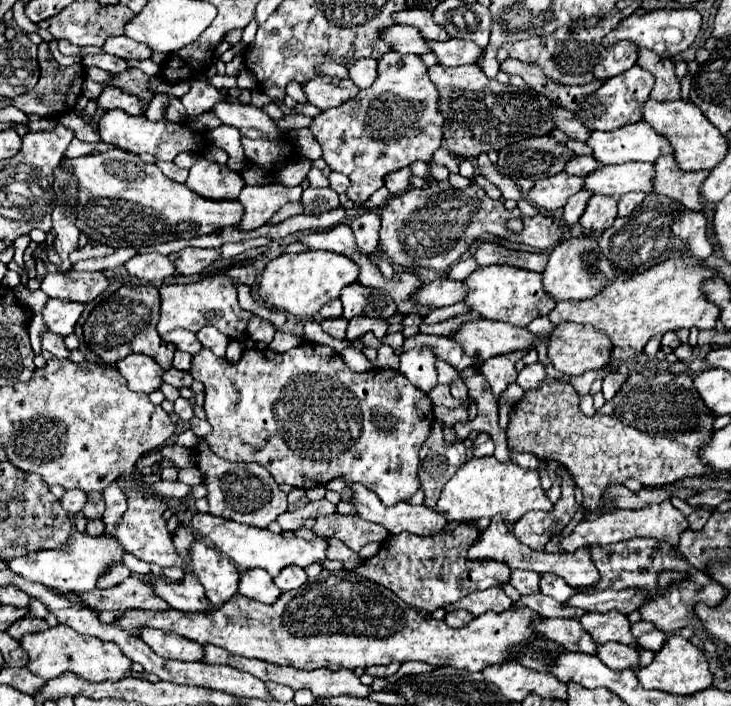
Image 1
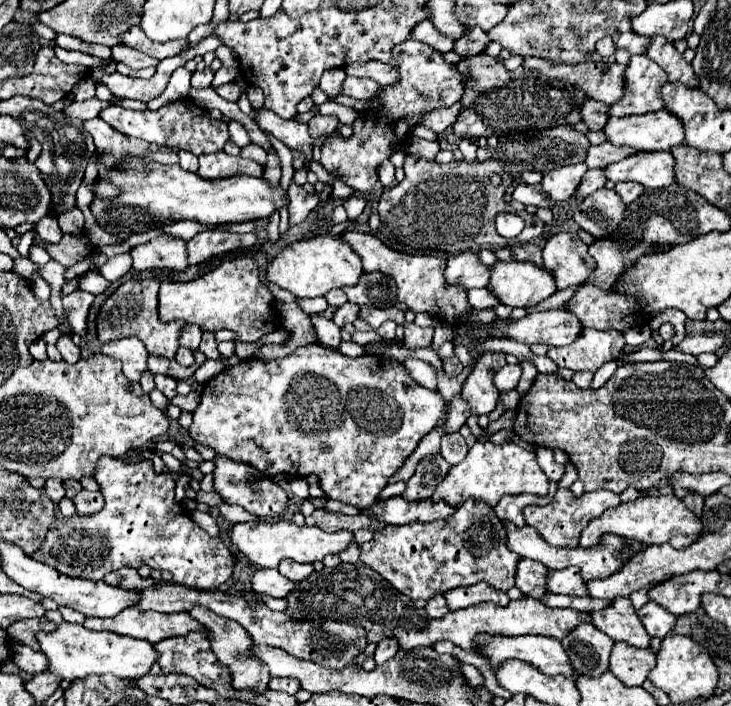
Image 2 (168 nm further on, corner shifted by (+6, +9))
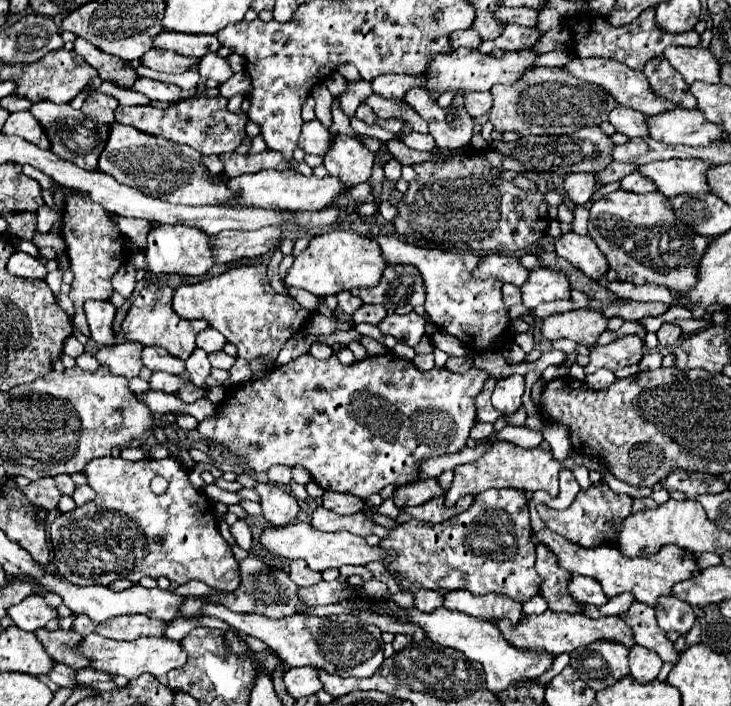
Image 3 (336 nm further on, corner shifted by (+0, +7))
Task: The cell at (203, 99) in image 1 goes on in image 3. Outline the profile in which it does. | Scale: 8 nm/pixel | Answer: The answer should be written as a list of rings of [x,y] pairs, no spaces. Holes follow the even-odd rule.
[[[211,53],[211,55],[203,57],[201,63],[199,63],[199,67],[201,67],[201,69],[199,69],[201,79],[205,79],[205,81],[213,79],[213,81],[217,81],[219,85],[223,85],[223,83],[233,75],[231,67],[227,65],[227,59],[219,57],[217,53]]]

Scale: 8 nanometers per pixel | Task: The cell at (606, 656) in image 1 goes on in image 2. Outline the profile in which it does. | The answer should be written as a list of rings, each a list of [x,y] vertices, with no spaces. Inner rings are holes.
[[[615,643],[611,651],[609,671],[617,675],[627,687],[639,687],[655,667],[655,653],[651,649],[629,647],[627,643]]]

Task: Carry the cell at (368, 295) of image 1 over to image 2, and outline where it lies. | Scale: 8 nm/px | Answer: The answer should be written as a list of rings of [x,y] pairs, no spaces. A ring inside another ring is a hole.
[[[363,273],[361,281],[353,287],[343,287],[347,299],[357,305],[373,305],[373,307],[393,307],[397,303],[397,285],[385,273]]]

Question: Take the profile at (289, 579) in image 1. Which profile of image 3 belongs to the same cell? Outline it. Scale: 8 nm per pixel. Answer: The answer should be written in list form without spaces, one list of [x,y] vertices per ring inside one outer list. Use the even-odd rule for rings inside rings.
[[[291,561],[289,577],[299,587],[311,587],[311,585],[321,581],[321,573],[313,571],[313,569],[307,569],[307,565],[303,565],[303,561]]]

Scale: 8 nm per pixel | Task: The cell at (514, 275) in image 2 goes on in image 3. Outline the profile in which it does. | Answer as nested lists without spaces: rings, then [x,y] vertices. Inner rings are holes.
[[[531,269],[529,279],[521,285],[523,305],[533,311],[539,303],[555,301],[555,299],[569,299],[569,281],[563,273],[555,273],[549,269]]]

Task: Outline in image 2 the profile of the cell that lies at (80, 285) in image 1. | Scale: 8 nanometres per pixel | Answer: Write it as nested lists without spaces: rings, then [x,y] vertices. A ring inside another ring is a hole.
[[[89,271],[89,273],[85,275],[85,279],[81,279],[81,283],[79,283],[79,289],[89,291],[89,293],[93,293],[93,295],[103,293],[107,287],[109,287],[109,281],[105,281],[105,279],[99,275],[99,271]]]

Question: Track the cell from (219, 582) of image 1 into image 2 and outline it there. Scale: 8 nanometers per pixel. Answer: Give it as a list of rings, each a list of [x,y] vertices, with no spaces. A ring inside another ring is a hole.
[[[105,457],[101,459],[101,463],[97,463],[97,471],[93,471],[93,477],[105,499],[105,507],[95,515],[73,515],[69,519],[63,517],[61,521],[57,521],[57,525],[49,529],[45,543],[41,543],[41,547],[33,553],[33,559],[57,569],[67,577],[91,581],[99,581],[107,573],[121,567],[139,569],[141,565],[149,565],[151,569],[159,571],[171,571],[175,583],[193,589],[217,589],[233,575],[233,557],[227,545],[203,531],[191,519],[189,509],[175,501],[175,479],[171,473],[155,475],[151,461],[129,465],[121,459]]]

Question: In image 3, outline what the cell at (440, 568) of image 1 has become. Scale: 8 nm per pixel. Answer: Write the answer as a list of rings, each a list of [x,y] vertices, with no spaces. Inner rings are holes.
[[[487,489],[475,497],[475,501],[467,511],[437,525],[411,519],[391,529],[389,535],[381,539],[379,547],[395,551],[395,559],[381,563],[395,577],[395,581],[399,581],[399,585],[409,593],[417,593],[419,589],[433,589],[433,591],[467,589],[475,595],[505,593],[515,601],[525,601],[531,595],[539,593],[539,575],[533,567],[535,545],[531,541],[529,509],[525,505],[525,495],[519,493],[519,489],[499,489],[499,491]]]

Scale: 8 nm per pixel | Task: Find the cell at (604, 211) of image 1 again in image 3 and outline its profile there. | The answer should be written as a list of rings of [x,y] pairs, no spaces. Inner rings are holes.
[[[617,189],[595,201],[589,209],[589,235],[607,257],[609,267],[619,273],[621,281],[635,285],[657,283],[675,291],[687,291],[695,285],[695,269],[709,243],[709,239],[689,233],[689,227],[675,219],[667,199],[659,191],[635,195]]]

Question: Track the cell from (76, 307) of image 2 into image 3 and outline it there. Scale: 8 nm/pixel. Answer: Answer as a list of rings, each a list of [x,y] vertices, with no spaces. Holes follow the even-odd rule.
[[[85,301],[85,315],[87,323],[91,329],[91,339],[99,345],[113,345],[113,317],[115,317],[115,307],[109,301]]]

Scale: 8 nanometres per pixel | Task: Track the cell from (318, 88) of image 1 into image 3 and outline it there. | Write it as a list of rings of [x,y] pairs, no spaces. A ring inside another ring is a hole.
[[[379,75],[371,81],[373,93],[385,99],[403,99],[403,93],[411,89],[411,85],[423,85],[423,75],[419,77],[405,77],[405,75]]]

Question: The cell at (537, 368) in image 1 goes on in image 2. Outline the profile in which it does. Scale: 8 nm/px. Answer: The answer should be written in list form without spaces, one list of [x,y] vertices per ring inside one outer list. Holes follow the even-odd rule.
[[[505,365],[501,371],[497,371],[493,381],[495,381],[497,391],[505,393],[505,391],[511,391],[517,387],[519,377],[521,377],[521,365]]]

